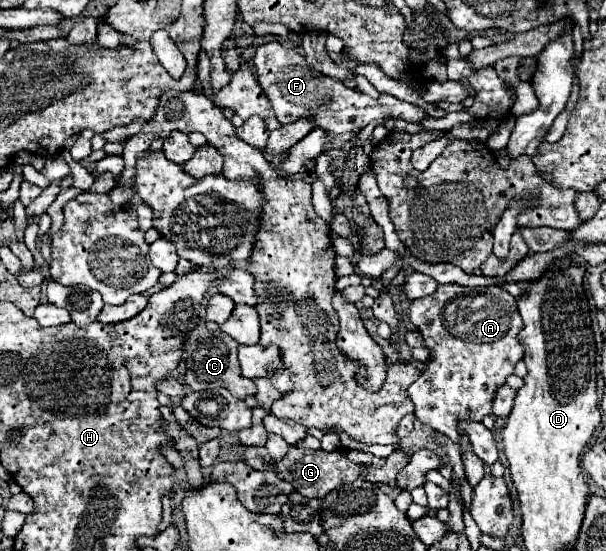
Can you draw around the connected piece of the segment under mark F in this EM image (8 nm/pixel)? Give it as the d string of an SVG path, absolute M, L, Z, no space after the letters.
M271 41L261 47L257 47L255 53L255 73L257 81L263 87L265 95L269 97L273 111L279 119L279 123L287 125L297 119L313 117L315 127L321 127L327 133L347 133L355 127L365 127L371 121L377 121L385 115L401 117L405 121L419 121L427 113L411 103L405 103L393 95L381 95L379 99L371 99L369 95L345 87L339 79L327 77L319 71L313 71L301 51L293 43L279 43Z

